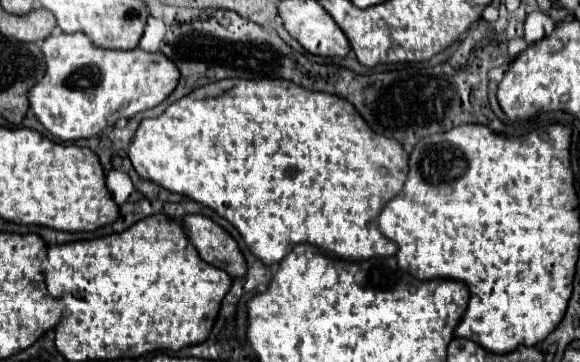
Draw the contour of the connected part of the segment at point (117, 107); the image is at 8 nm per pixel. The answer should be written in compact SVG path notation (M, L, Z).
M52 34L42 42L42 52L46 60L46 74L44 78L28 92L30 108L34 110L36 118L60 140L72 142L82 138L92 138L108 126L114 126L120 118L132 118L138 112L158 106L170 92L176 88L180 80L178 66L166 58L162 52L146 52L142 48L132 50L108 50L96 46L86 34Z

